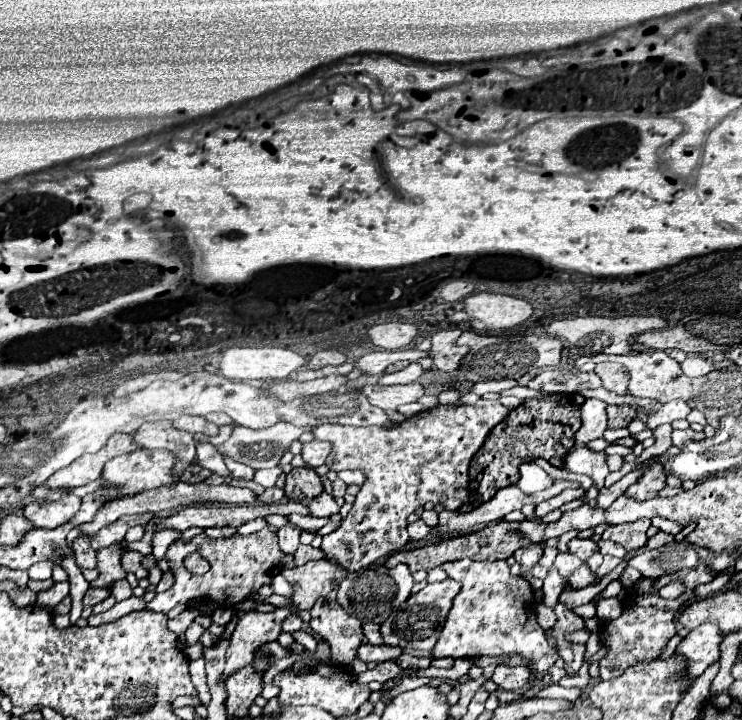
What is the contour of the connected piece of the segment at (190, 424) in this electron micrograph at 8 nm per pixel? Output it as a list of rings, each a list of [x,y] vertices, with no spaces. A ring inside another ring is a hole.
[[[181,415],[179,419],[173,421],[175,429],[183,429],[189,433],[205,433],[205,435],[217,435],[217,425],[209,423],[205,417],[197,417],[197,415]]]

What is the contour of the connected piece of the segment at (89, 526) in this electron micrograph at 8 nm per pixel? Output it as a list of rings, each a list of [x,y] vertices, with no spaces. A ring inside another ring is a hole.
[[[177,481],[173,485],[161,485],[157,489],[149,489],[149,491],[141,491],[137,495],[125,495],[125,497],[117,497],[113,501],[107,501],[95,515],[95,519],[91,523],[83,523],[79,525],[77,529],[81,533],[97,533],[99,529],[103,529],[105,525],[117,521],[119,517],[123,515],[137,515],[137,513],[157,513],[157,511],[173,511],[173,509],[179,509],[179,507],[185,507],[185,505],[195,505],[195,503],[229,503],[229,505],[243,505],[243,503],[257,503],[259,495],[255,495],[255,491],[247,489],[247,487],[233,487],[233,485],[219,485],[219,487],[213,487],[213,485],[207,485],[207,483],[183,483],[183,481]]]

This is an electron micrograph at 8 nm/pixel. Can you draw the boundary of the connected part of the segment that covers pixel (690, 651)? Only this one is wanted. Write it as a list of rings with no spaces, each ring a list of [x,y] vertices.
[[[699,625],[689,635],[683,637],[679,647],[675,649],[677,657],[685,657],[685,675],[687,677],[699,677],[707,665],[719,659],[719,643],[723,639],[723,633],[717,629],[717,625]]]

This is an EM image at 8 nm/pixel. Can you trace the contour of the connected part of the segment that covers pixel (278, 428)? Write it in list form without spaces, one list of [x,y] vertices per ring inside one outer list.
[[[277,423],[273,427],[255,431],[247,427],[233,429],[229,441],[221,443],[217,449],[223,457],[231,457],[253,469],[279,465],[281,455],[287,451],[291,437],[301,435],[305,429],[295,429],[287,423]]]

